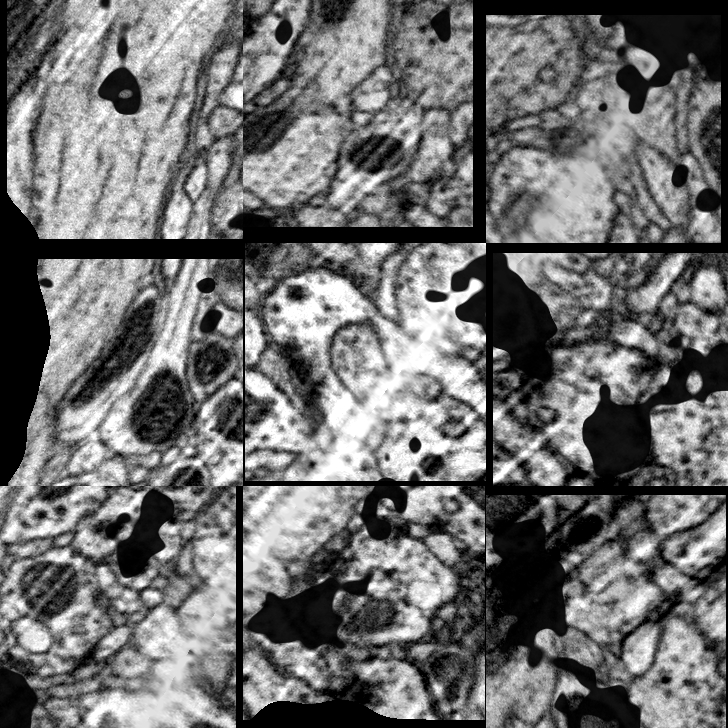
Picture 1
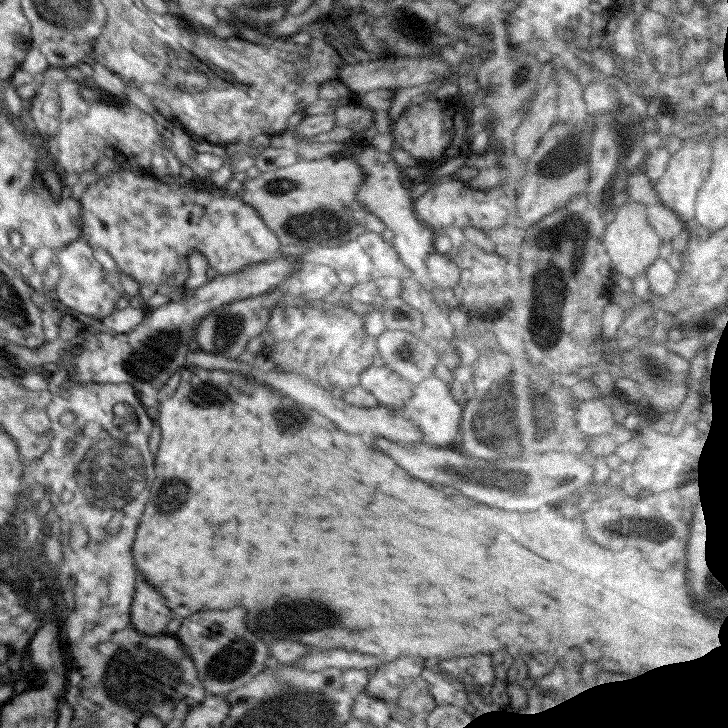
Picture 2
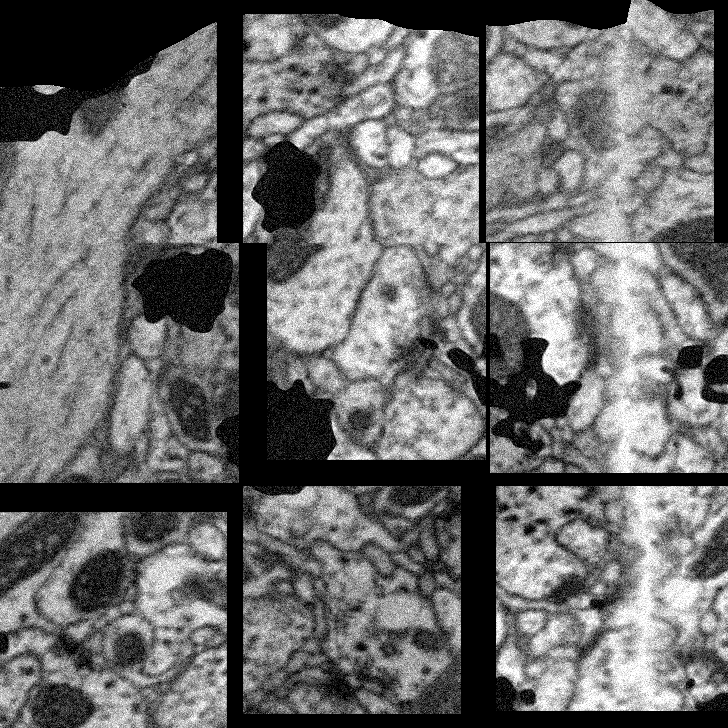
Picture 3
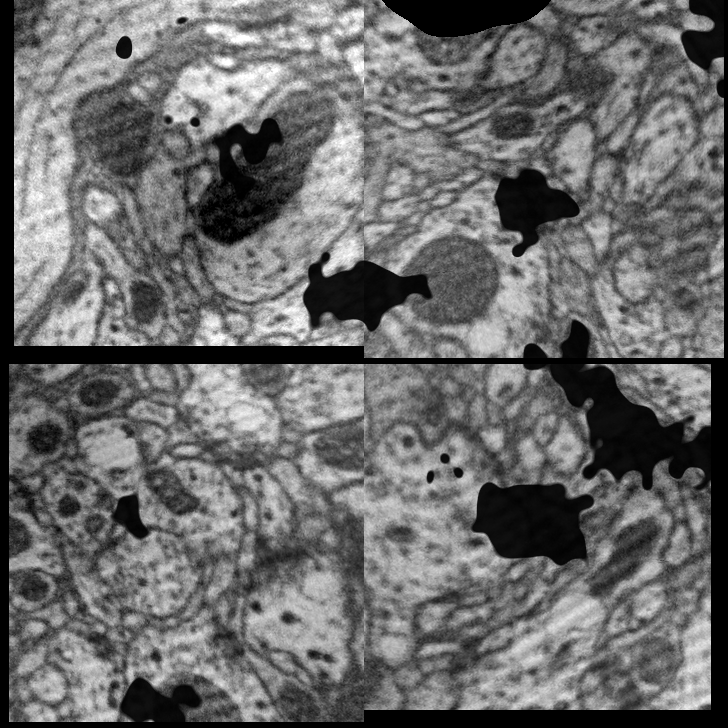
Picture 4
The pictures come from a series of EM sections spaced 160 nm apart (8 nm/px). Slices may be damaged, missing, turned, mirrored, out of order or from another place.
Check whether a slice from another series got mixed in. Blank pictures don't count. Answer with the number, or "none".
2

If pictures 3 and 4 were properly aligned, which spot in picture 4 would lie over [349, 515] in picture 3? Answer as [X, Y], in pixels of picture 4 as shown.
[295, 450]

